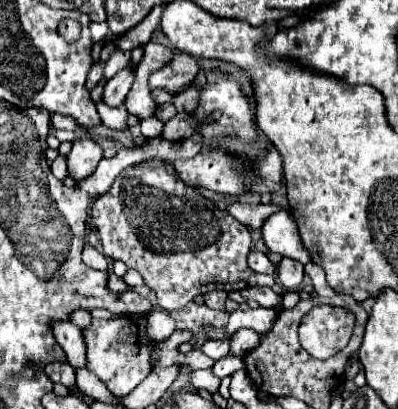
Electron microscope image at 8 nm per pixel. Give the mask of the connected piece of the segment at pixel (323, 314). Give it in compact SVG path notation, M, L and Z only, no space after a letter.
M314 307L310 309L304 317L302 317L302 325L300 325L300 343L302 347L316 359L328 359L334 353L342 351L350 337L352 337L352 329L354 329L354 313L346 311L344 307Z

